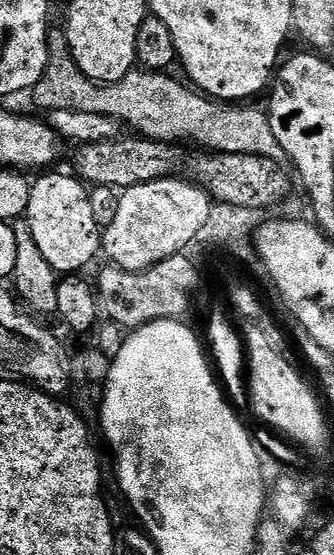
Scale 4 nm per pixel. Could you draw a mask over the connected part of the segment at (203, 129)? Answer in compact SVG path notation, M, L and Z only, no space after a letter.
M52 38L49 43L49 62L43 80L33 89L35 103L44 107L48 113L56 111L84 111L88 117L93 115L108 115L112 121L121 119L125 123L132 123L138 134L143 137L150 137L160 141L187 141L183 139L196 139L196 144L218 153L237 153L238 155L260 155L270 159L279 159L281 150L277 138L270 128L268 112L258 111L251 105L232 105L227 101L219 101L192 89L186 82L178 83L170 79L167 73L148 73L143 69L130 71L120 83L95 83L77 66L71 57L69 44L66 38Z

